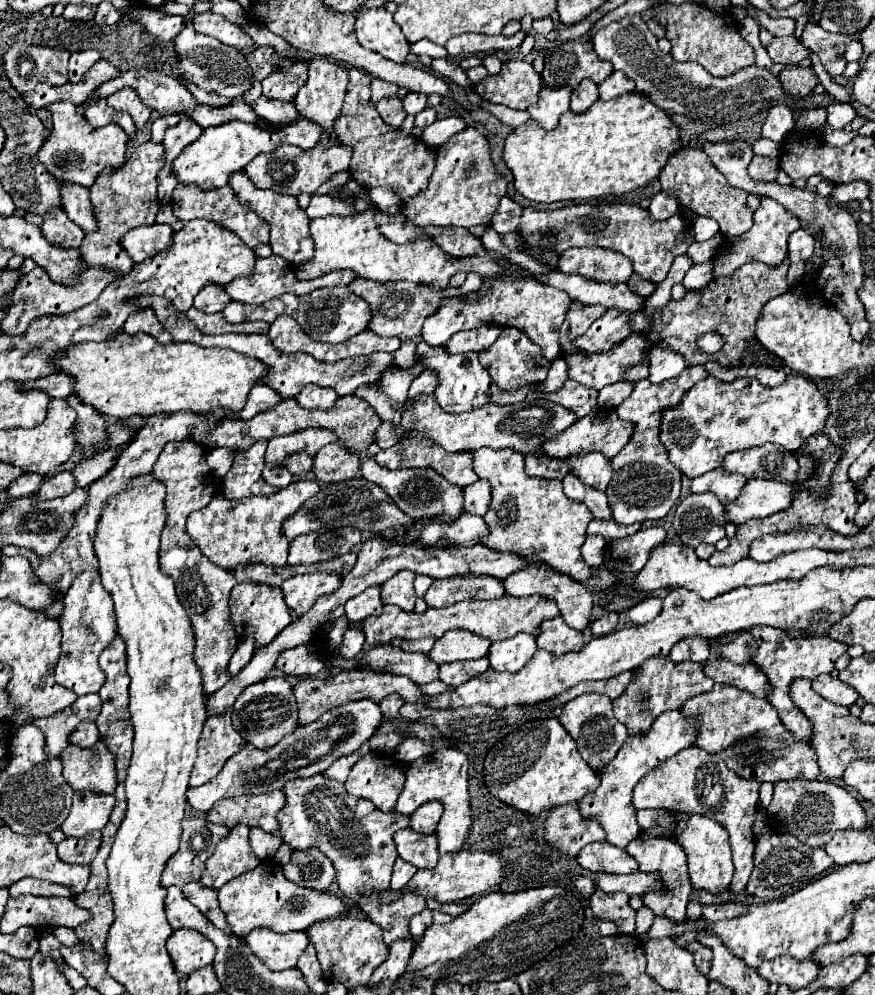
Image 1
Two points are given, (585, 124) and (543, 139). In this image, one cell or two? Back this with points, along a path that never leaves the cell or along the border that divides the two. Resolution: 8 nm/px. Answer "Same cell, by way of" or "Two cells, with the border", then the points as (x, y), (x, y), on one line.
Same cell, by way of (564, 135)

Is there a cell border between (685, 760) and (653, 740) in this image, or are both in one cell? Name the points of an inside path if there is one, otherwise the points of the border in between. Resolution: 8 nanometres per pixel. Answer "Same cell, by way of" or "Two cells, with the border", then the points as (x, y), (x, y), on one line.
Two cells, with the border (636, 811), (632, 805), (632, 793), (635, 786), (659, 764), (672, 758), (681, 750), (694, 745)

